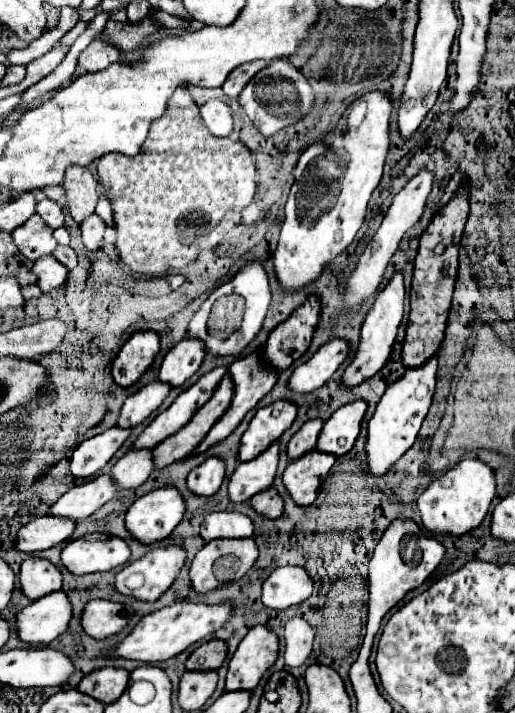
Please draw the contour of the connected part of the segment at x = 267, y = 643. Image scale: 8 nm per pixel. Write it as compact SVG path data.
M254 626L234 652L228 674L226 692L254 690L264 672L278 658L278 636L266 626Z

